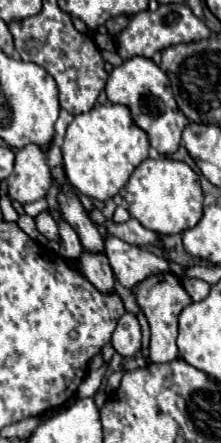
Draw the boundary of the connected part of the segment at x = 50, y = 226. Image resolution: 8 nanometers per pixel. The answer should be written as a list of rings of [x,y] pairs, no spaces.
[[[42,211],[42,213],[36,217],[36,227],[38,227],[38,231],[40,231],[46,239],[58,241],[58,225],[56,225],[56,221],[52,219],[50,211]]]

